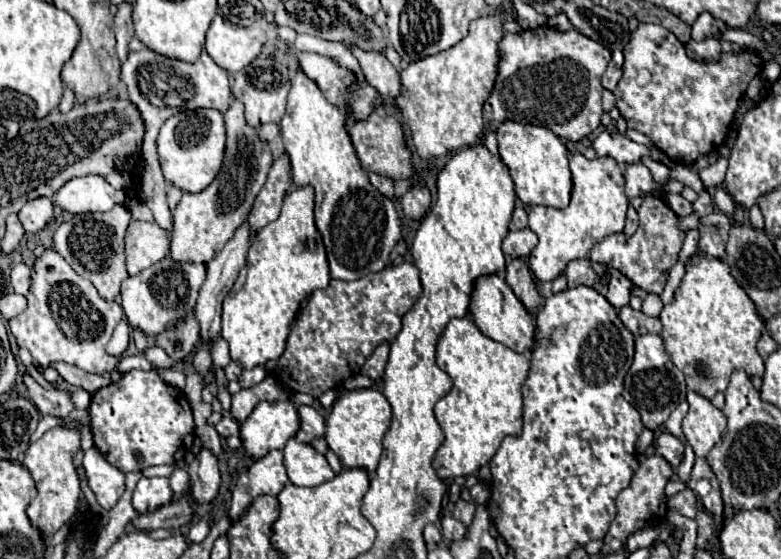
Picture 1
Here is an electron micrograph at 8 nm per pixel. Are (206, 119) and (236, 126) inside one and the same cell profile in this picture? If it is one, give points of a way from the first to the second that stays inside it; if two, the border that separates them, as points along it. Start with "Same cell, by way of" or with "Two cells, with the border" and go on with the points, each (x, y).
Two cells, with the border (184, 193), (197, 193), (205, 190), (220, 172), (226, 148), (224, 114)

